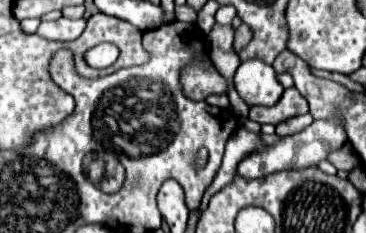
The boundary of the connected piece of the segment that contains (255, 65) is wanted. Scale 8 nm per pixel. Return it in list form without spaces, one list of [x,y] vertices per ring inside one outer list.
[[[258,58],[246,60],[240,64],[234,76],[234,84],[240,96],[250,106],[256,106],[256,104],[272,106],[280,100],[284,92],[282,84],[278,82],[276,70]]]

